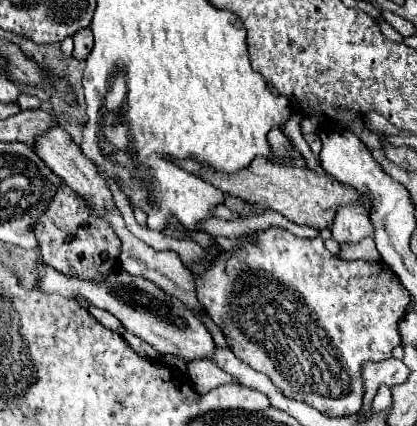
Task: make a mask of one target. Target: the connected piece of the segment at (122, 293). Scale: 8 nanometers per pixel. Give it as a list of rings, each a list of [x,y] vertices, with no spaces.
[[[43,266],[39,278],[39,286],[45,292],[57,292],[65,298],[75,298],[77,294],[81,294],[93,306],[113,312],[129,332],[149,342],[163,356],[177,356],[185,362],[193,362],[211,358],[211,354],[215,354],[217,346],[205,324],[199,318],[195,318],[193,312],[187,310],[177,298],[169,298],[163,290],[159,290],[153,282],[149,282],[143,276],[131,276],[127,272],[111,270],[105,282],[93,284],[79,278],[67,278],[57,270]]]

